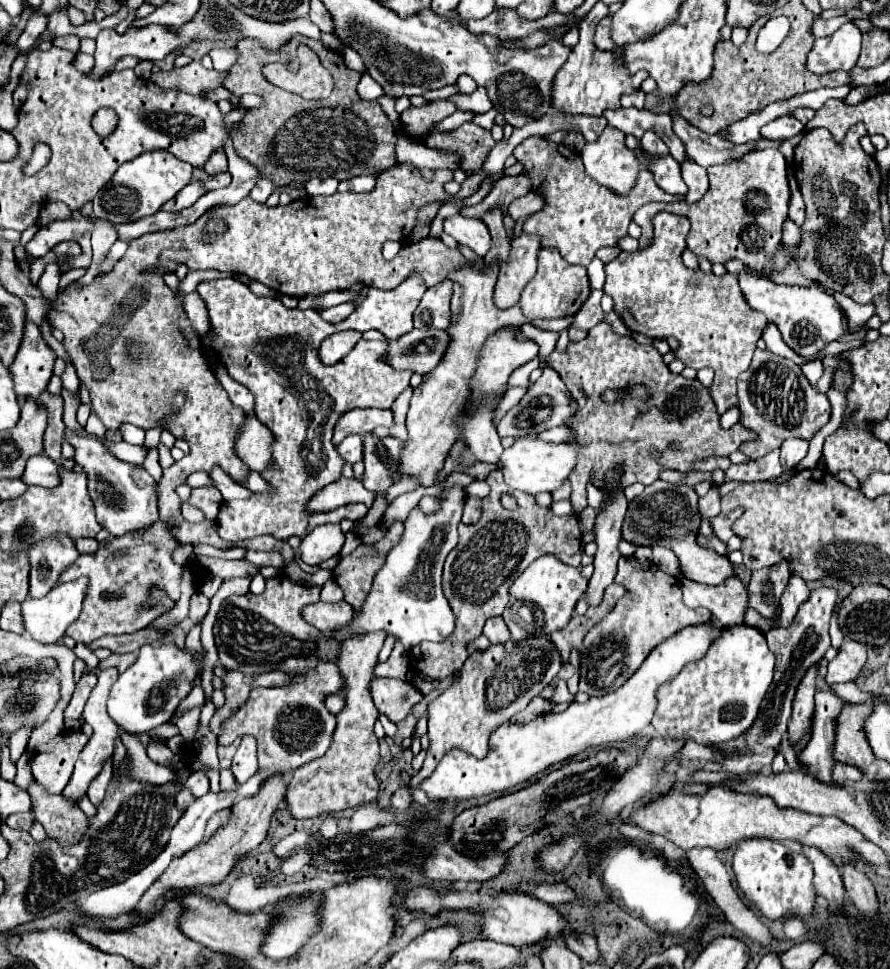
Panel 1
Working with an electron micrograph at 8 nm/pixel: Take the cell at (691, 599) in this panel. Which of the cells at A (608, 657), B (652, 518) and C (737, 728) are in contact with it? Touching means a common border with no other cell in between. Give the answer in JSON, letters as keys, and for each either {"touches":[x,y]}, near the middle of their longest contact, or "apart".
{"A":{"touches":[691,607]},"B":{"touches":[705,583]},"C":{"touches":[732,625]}}

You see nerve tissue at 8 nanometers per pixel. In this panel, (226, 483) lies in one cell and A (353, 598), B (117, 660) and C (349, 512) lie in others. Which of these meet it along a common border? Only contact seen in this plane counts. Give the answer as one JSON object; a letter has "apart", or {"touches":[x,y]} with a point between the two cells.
{"A":"apart","B":"apart","C":{"touches":[237,499]}}

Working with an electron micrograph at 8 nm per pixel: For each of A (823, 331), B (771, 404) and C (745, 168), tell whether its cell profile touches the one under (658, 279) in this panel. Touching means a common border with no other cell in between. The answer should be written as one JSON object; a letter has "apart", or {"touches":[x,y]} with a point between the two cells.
{"A":{"touches":[744,296]},"B":{"touches":[739,375]},"C":{"touches":[670,213]}}

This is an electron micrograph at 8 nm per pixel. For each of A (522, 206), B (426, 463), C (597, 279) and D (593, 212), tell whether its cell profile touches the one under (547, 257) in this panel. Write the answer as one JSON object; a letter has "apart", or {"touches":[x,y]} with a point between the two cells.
{"A":"apart","B":{"touches":[540,318]},"C":{"touches":[587,277]},"D":{"touches":[562,256]}}

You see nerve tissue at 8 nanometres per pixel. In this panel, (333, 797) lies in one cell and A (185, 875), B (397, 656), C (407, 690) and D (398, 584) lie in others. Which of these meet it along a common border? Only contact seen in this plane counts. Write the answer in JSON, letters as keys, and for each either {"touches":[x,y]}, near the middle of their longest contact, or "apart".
{"A":{"touches":[285,789]},"B":{"touches":[372,669]},"C":{"touches":[372,697]},"D":{"touches":[365,635]}}

